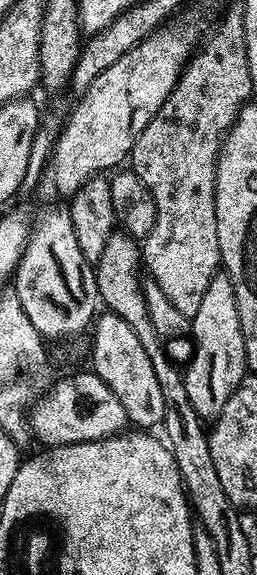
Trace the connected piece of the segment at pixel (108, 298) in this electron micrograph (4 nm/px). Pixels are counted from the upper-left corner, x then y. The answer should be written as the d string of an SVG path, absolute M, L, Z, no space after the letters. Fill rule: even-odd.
M117 229L112 232L110 241L106 241L106 249L102 249L102 257L94 264L98 299L104 303L109 312L116 314L130 325L146 354L150 359L167 359L164 346L160 344L158 333L154 333L154 321L150 317L150 309L144 296L144 279L142 278L142 247L127 231ZM141 271L141 275L140 275Z

